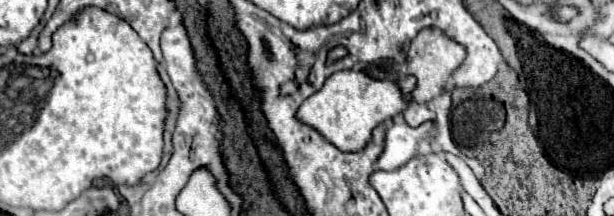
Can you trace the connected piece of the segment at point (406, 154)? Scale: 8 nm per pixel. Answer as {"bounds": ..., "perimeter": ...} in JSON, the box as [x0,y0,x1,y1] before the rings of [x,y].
{"bounds":[375,122,435,170],"perimeter":[[[395,122],[385,132],[383,152],[375,162],[375,170],[395,170],[407,164],[413,156],[417,156],[419,146],[431,140],[435,134],[435,124],[427,122],[419,128],[411,128],[405,122]]]}

